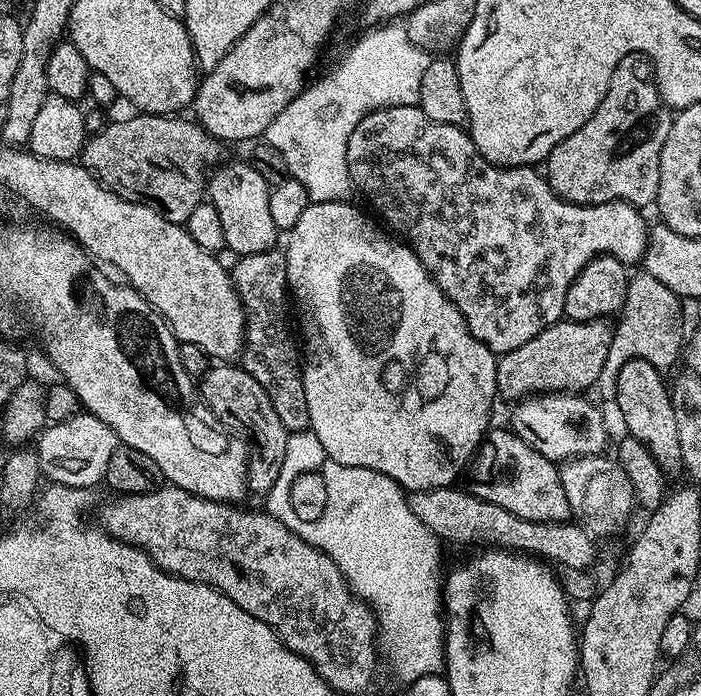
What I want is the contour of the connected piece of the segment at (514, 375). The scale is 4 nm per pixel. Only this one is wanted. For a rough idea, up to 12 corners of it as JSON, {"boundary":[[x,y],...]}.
{"boundary":[[561,318],[496,361],[508,402],[597,383],[613,325]]}

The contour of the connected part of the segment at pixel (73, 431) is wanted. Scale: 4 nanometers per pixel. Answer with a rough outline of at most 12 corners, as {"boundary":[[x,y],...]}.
{"boundary":[[81,411],[49,423],[35,450],[51,483],[92,490],[117,443]]}

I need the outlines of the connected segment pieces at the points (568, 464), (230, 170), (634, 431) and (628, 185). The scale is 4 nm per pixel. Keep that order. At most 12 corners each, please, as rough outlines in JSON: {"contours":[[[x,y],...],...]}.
{"contours":[[[607,455],[559,465],[568,511],[593,537],[612,536],[637,507]],[[224,162],[206,196],[237,257],[277,247],[272,188],[252,164]],[[650,362],[618,373],[627,435],[669,477],[684,472],[672,393]],[[647,55],[546,161],[567,204],[655,205],[673,109]]]}

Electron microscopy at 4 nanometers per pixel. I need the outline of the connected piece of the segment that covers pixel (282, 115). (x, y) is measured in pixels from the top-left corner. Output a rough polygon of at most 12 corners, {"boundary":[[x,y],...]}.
{"boundary":[[400,22],[368,32],[262,137],[311,203],[347,197],[346,146],[419,105],[430,59]]}

